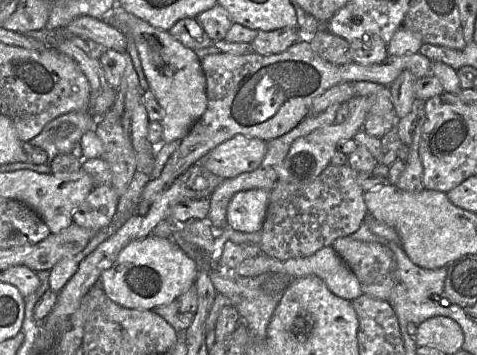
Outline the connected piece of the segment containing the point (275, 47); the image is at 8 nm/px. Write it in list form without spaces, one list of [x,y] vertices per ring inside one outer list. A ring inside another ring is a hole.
[[[285,27],[269,32],[258,31],[250,44],[256,54],[273,55],[284,52],[301,38],[299,27]]]

